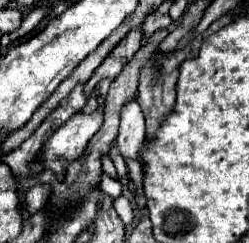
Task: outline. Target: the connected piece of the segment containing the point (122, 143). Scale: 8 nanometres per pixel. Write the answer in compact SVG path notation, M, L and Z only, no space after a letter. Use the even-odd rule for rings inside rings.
M135 99L123 107L119 135L117 135L117 147L123 153L123 157L139 159L137 151L141 149L143 141L145 141L145 117L139 109L137 99Z

